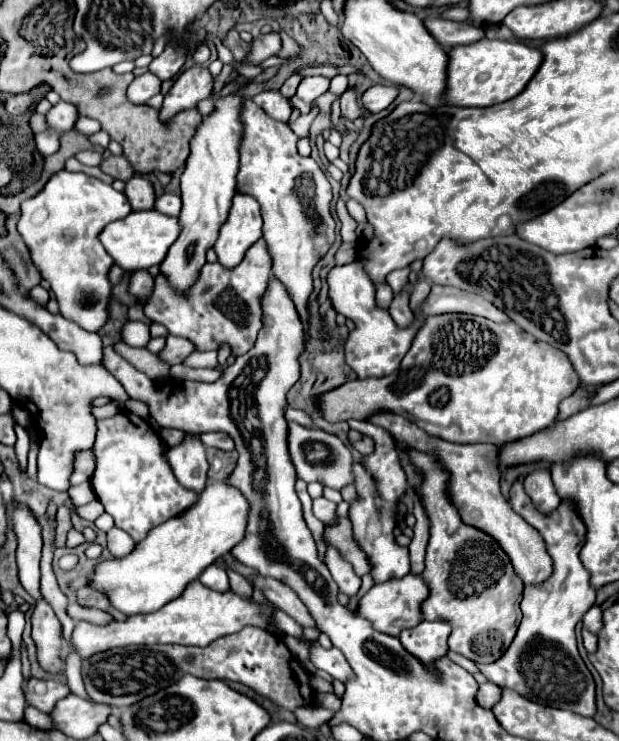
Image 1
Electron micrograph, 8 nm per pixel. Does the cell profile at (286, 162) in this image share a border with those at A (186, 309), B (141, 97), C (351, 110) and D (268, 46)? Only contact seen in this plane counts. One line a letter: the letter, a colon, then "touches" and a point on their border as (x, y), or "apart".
A: touches (270, 254)
B: apart
C: apart
D: apart

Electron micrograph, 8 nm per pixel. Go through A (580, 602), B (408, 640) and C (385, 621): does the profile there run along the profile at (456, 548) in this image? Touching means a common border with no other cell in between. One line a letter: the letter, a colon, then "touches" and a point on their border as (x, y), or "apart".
A: touches (515, 633)
B: touches (443, 621)
C: touches (426, 596)

